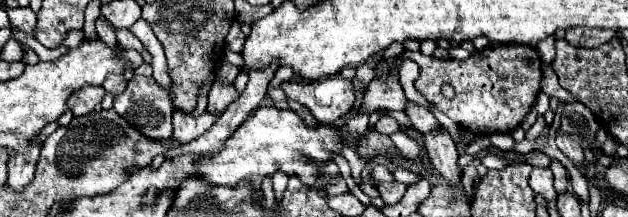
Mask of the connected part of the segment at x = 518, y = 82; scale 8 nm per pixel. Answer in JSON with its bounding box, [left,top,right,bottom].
[377,44,543,134]

